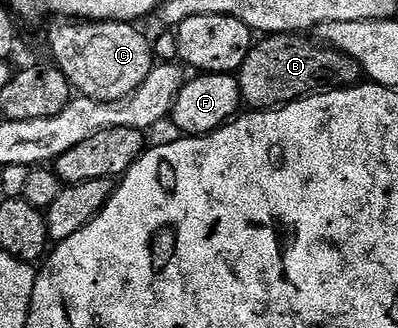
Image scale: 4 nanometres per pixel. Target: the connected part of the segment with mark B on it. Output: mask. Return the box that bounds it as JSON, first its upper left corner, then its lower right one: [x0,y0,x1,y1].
[235,33,362,110]

